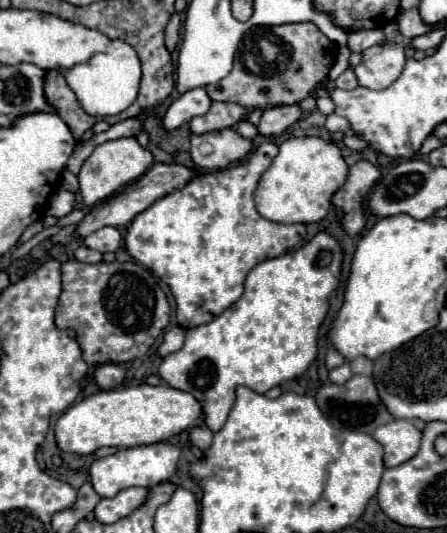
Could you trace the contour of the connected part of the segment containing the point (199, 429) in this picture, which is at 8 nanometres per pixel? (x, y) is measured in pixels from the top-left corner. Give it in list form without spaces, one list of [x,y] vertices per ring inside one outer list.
[[[196,426],[196,428],[192,428],[188,434],[190,434],[190,440],[192,440],[200,450],[206,450],[206,448],[210,446],[210,442],[212,442],[212,432],[208,432],[204,426]]]

